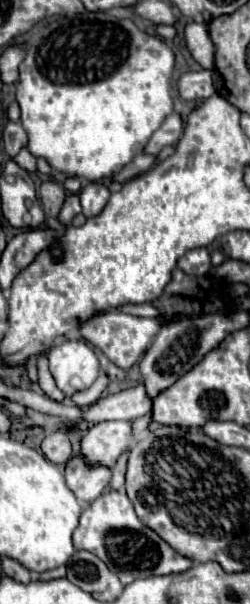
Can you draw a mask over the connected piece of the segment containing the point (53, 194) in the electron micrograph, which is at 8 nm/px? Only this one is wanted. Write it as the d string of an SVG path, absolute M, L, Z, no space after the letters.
M42 181L38 195L40 195L40 203L42 203L44 213L48 217L58 217L60 207L66 199L66 189L54 181Z

